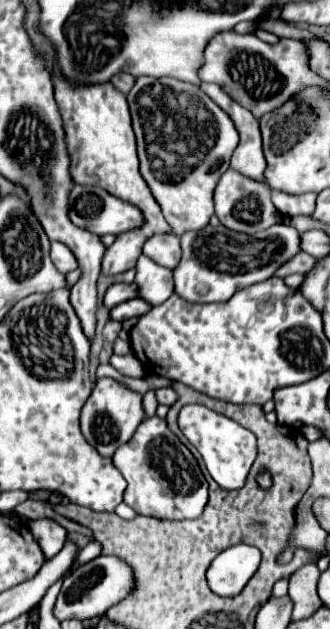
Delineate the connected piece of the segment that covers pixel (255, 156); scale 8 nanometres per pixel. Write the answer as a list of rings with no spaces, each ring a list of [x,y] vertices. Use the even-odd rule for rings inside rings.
[[[201,83],[201,89],[205,93],[209,93],[209,97],[213,101],[217,101],[217,105],[221,105],[221,109],[225,109],[225,113],[229,113],[229,117],[233,117],[233,123],[237,125],[241,139],[231,157],[231,167],[247,177],[263,179],[265,157],[263,157],[263,149],[261,149],[259,119],[253,117],[253,113],[249,113],[245,107],[237,105],[229,95],[225,95],[219,85]]]

